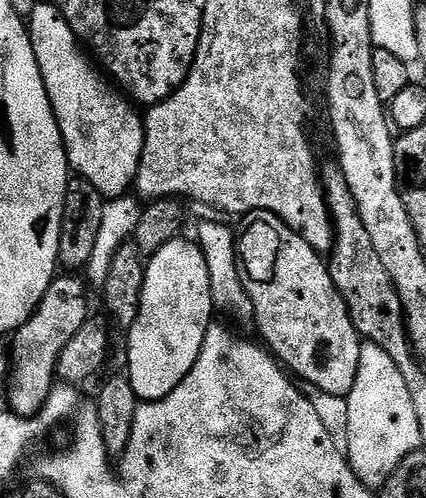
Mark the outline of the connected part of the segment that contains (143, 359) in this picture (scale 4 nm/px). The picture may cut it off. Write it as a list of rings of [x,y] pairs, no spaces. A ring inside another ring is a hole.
[[[185,236],[176,237],[148,258],[140,312],[130,325],[130,339],[126,342],[126,362],[130,365],[128,377],[139,400],[155,402],[168,396],[168,392],[172,392],[176,384],[180,384],[180,380],[192,372],[192,364],[196,364],[200,348],[204,348],[204,336],[215,318],[212,284],[208,280],[208,260],[204,260],[204,252],[197,241],[190,239],[189,242]]]

